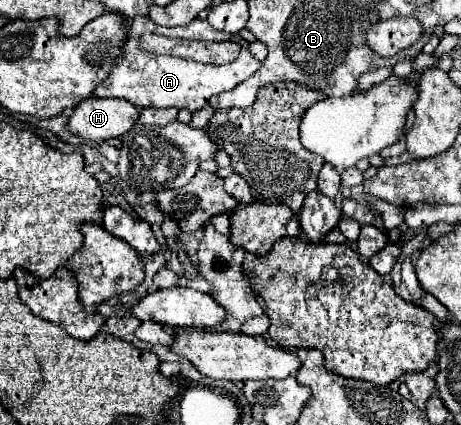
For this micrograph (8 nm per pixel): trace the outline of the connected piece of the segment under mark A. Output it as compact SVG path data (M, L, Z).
M135 16L131 22L131 36L125 44L125 52L123 58L119 58L117 66L111 70L109 78L105 82L101 82L95 88L95 96L101 98L123 98L129 100L131 104L139 106L139 108L147 108L147 106L155 106L155 108L187 108L191 112L201 110L203 106L209 106L209 98L215 94L221 94L225 90L233 90L237 84L241 84L243 80L247 80L251 74L255 74L261 68L261 62L249 52L249 42L241 40L241 52L239 58L235 62L223 64L223 66L213 66L213 64L201 64L201 62L191 62L191 60L183 60L183 58L175 58L175 56L161 55L155 56L151 52L143 52L143 48L139 48L139 36L143 32L147 32L147 26L151 32L157 34L165 34L165 36L179 36L179 38L197 38L197 40L227 40L233 34L227 32L219 32L213 30L211 24L207 20L195 18L191 24L187 26L179 26L179 28L161 28L157 24L153 24L147 16Z

